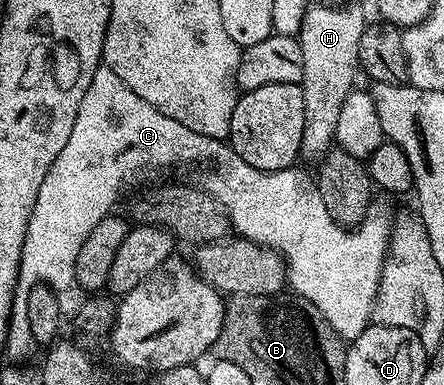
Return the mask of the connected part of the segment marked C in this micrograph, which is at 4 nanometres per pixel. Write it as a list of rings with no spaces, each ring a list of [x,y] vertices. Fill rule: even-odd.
[[[99,68],[92,76],[92,84],[88,84],[88,92],[84,92],[84,100],[80,100],[76,124],[72,124],[72,136],[68,136],[68,144],[60,148],[60,156],[52,160],[46,182],[40,184],[40,196],[36,196],[32,225],[26,234],[25,281],[27,278],[27,283],[55,288],[71,285],[74,282],[76,255],[80,253],[80,244],[88,240],[88,232],[96,228],[98,221],[113,211],[110,209],[129,174],[134,174],[137,170],[158,170],[161,166],[194,166],[197,162],[207,162],[210,165],[204,189],[226,211],[231,227],[250,242],[276,250],[282,255],[289,289],[291,286],[298,293],[295,295],[312,303],[322,313],[324,320],[328,320],[339,338],[353,340],[361,336],[372,322],[382,265],[386,259],[386,250],[390,247],[392,217],[390,218],[389,212],[374,204],[353,229],[341,226],[328,212],[317,189],[311,183],[310,186],[306,183],[305,176],[298,168],[252,168],[223,139],[192,132],[192,128],[184,128],[180,120],[164,116],[164,112],[160,112],[160,108],[152,108],[148,100],[140,100],[140,96],[136,96],[136,92],[132,92],[132,88],[128,88],[128,84],[124,84],[124,80],[116,76],[116,72],[105,68]]]

